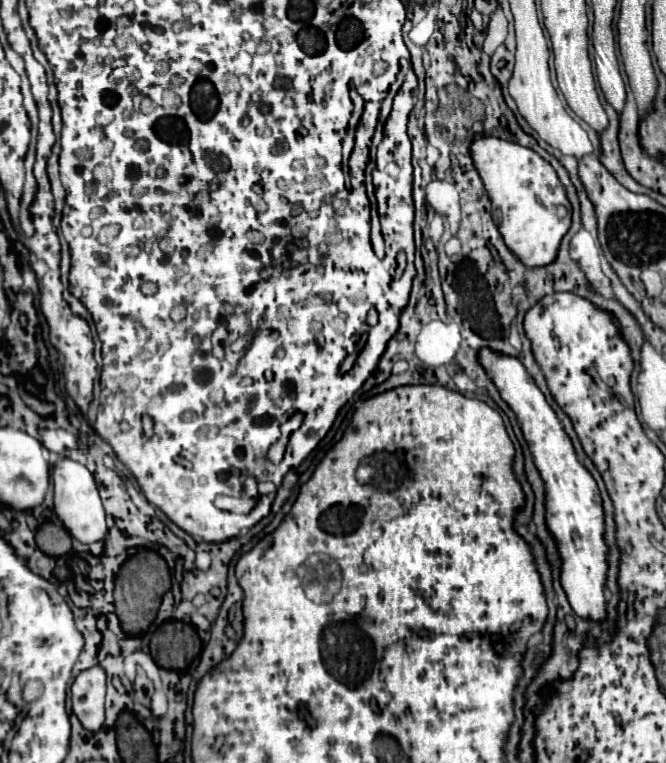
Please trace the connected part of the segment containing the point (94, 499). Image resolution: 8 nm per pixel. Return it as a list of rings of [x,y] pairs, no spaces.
[[[62,458],[56,462],[56,466],[52,470],[52,478],[54,478],[54,512],[62,520],[64,528],[76,540],[86,542],[86,544],[102,540],[108,534],[108,526],[106,526],[102,500],[100,500],[98,486],[94,482],[92,472],[80,462],[74,462],[70,458]]]

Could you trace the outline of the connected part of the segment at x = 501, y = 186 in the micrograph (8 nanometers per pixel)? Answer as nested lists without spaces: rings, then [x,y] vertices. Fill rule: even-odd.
[[[478,136],[470,146],[470,154],[486,186],[492,208],[500,210],[498,230],[510,252],[526,266],[546,266],[552,262],[562,236],[570,228],[572,216],[570,202],[554,168],[534,150],[496,136]]]

